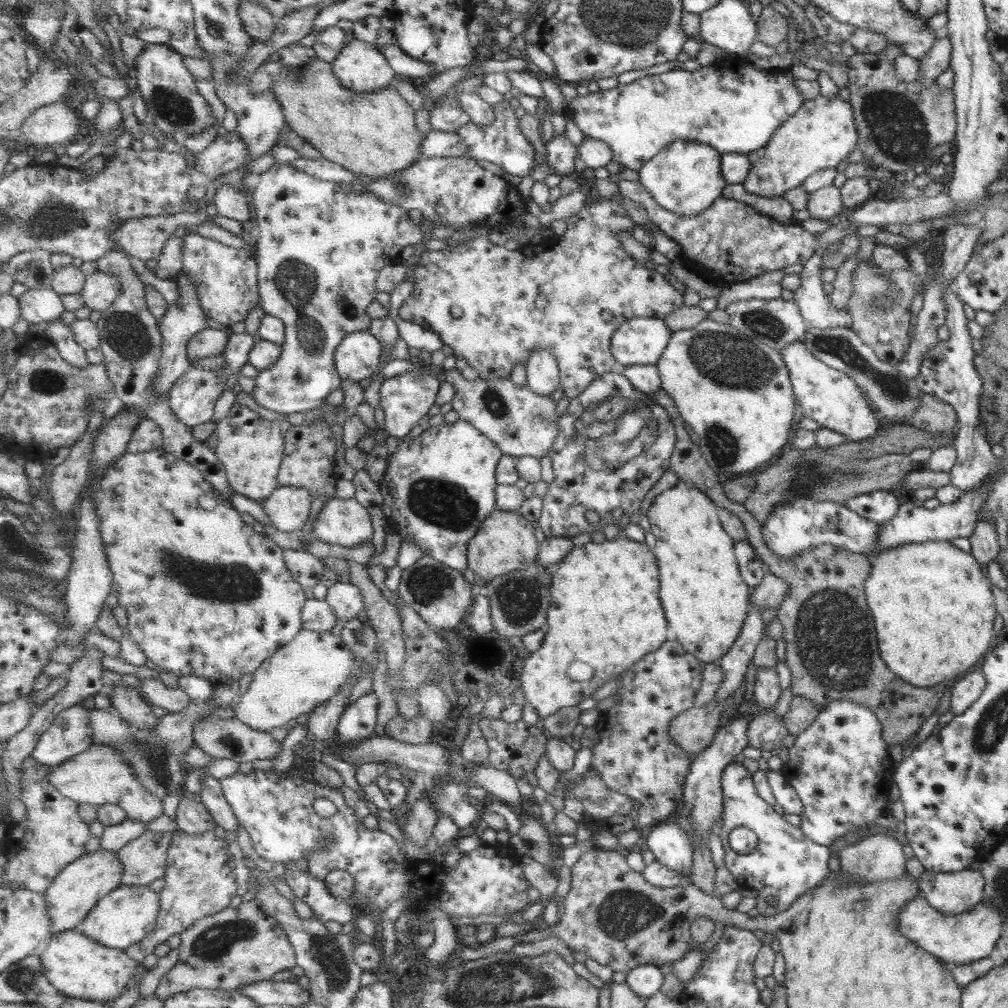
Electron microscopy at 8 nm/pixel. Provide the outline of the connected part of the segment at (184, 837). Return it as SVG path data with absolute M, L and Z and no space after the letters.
M184 830L174 831L174 840L169 853L169 870L165 877L166 885L159 893L161 895L161 917L157 929L145 941L128 949L128 953L136 960L154 954L160 944L168 942L174 935L182 935L193 925L204 918L222 913L230 908L232 900L237 896L238 882L234 874L235 863L230 863L237 856L228 850L229 841L216 836L214 830L208 834L188 834Z

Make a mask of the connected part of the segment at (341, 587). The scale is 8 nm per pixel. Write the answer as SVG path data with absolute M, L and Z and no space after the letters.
M339 582L331 586L327 600L342 623L365 614L365 595L361 587L352 582Z

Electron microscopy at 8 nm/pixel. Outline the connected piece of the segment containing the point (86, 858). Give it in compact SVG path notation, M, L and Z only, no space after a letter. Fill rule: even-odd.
M98 849L92 853L86 853L73 865L68 866L45 893L49 904L49 914L54 920L53 935L79 930L86 917L93 913L102 898L120 888L123 877L124 870L120 862L120 854L112 850Z

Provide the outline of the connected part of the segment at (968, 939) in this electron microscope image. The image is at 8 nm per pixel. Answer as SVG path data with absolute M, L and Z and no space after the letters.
M916 896L898 914L898 930L915 946L934 954L943 963L968 964L986 957L995 957L997 941L1004 932L1002 916L987 903L980 902L972 911L958 915L944 915L922 897Z

